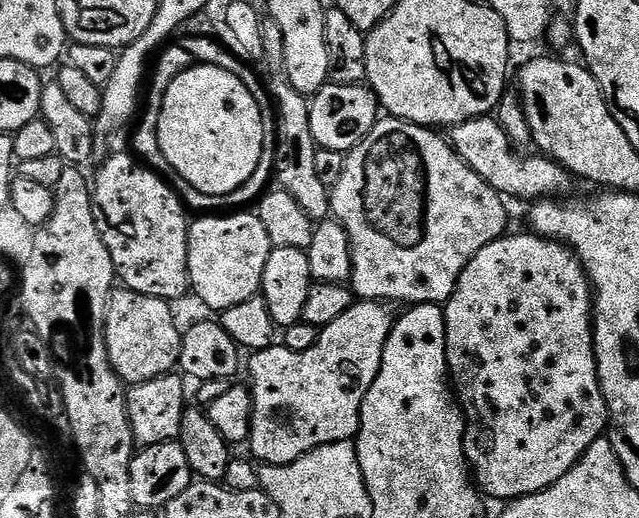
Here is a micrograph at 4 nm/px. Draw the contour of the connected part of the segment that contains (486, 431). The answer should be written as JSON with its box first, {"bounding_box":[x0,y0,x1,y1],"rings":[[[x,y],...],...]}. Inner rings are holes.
{"bounding_box":[443,233,609,501],"rings":[[[526,233],[527,235],[504,234],[502,239],[495,239],[485,249],[478,251],[471,258],[469,265],[461,273],[455,286],[455,292],[443,307],[445,317],[445,337],[447,338],[447,369],[453,394],[460,407],[463,408],[463,418],[467,421],[467,432],[463,435],[463,448],[467,454],[473,479],[481,488],[484,496],[492,495],[495,499],[510,501],[532,495],[551,487],[593,445],[593,441],[604,438],[609,427],[607,402],[599,384],[599,370],[595,360],[595,328],[593,326],[593,288],[585,269],[579,264],[574,250],[566,243],[557,239],[545,239],[542,235]]]}

